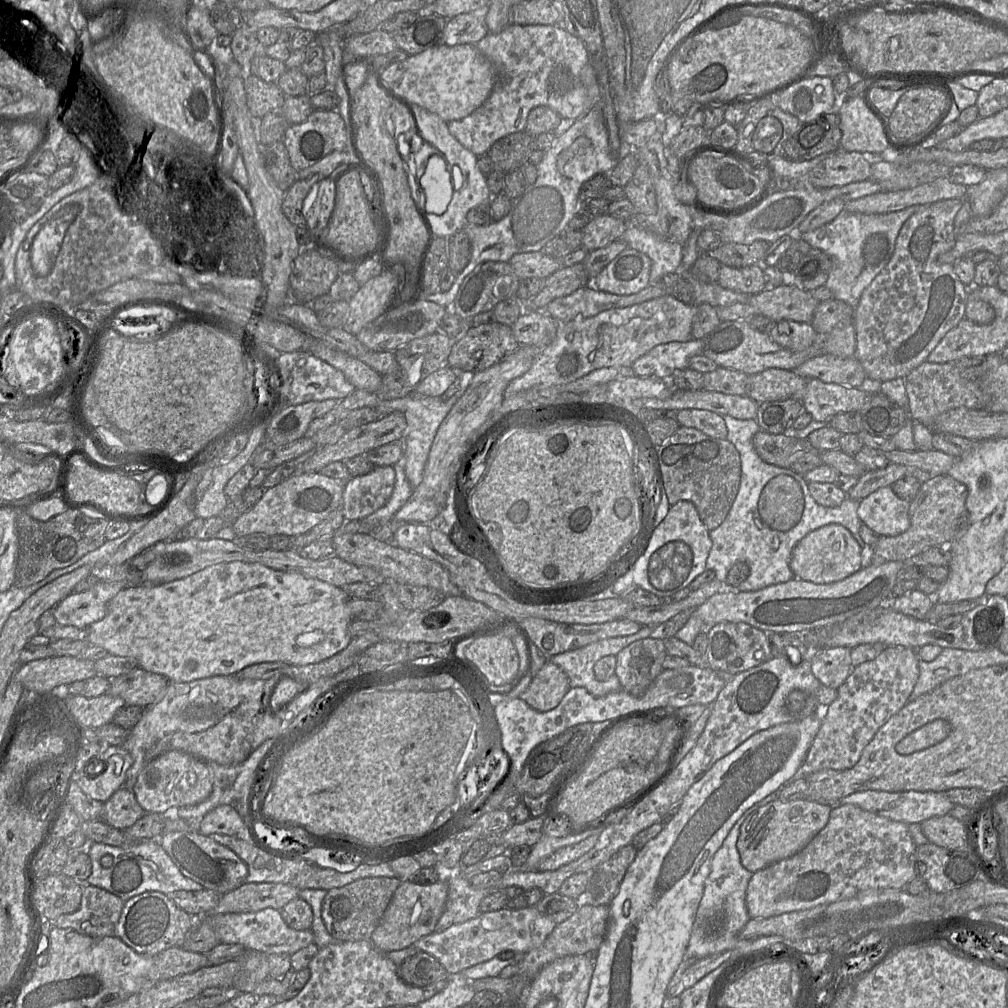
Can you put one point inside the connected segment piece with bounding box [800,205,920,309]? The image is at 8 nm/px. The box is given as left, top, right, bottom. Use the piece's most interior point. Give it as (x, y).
(860, 245)

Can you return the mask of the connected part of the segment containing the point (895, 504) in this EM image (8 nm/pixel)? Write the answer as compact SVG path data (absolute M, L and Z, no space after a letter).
M886 486L860 500L857 513L862 523L878 536L897 536L904 533L910 526L909 507L909 501L899 498L891 486Z

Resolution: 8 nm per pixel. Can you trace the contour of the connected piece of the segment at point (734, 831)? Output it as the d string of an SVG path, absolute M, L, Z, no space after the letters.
M778 792L769 794L759 802L751 806L732 826L721 847L714 854L711 861L711 870L705 880L703 896L700 900L695 921L692 927L689 943L685 952L685 959L703 958L713 954L720 954L727 949L733 949L739 939L718 938L718 931L730 931L739 933L750 919L746 907L746 888L753 873L747 870L741 863L737 849L737 840L742 823L750 814L769 802L778 800Z

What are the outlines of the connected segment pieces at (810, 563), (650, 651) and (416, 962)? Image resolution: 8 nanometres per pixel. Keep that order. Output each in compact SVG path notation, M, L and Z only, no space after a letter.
M828 524L808 533L794 547L790 568L794 578L815 584L841 581L863 567L863 551L855 538L844 526Z
M644 638L637 640L616 655L615 674L617 675L621 688L627 693L641 696L653 680L664 670L662 663L667 655L664 643L659 638Z
M417 952L397 966L397 975L408 985L425 988L449 975L440 962L426 952Z

